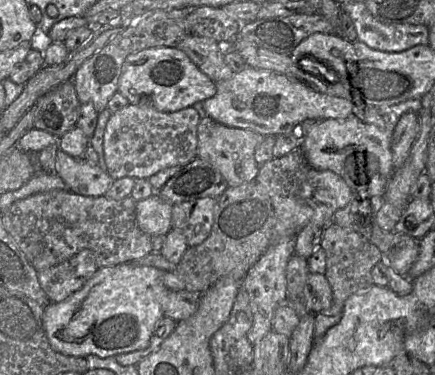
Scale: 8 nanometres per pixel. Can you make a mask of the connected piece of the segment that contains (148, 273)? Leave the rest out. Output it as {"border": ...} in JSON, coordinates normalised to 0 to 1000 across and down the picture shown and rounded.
{"border":[[[276,704],[228,720],[177,779],[140,805],[115,805],[101,821],[99,875],[117,928],[140,944],[170,952],[216,947],[230,955],[333,931],[359,861],[377,845],[372,800],[382,765],[372,744],[379,723],[338,709]]]}

